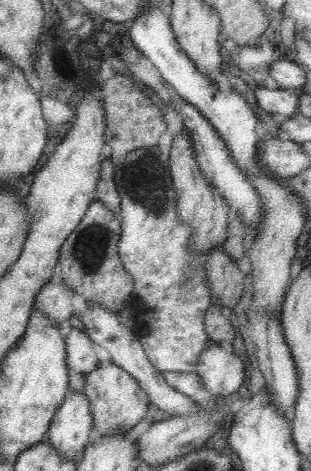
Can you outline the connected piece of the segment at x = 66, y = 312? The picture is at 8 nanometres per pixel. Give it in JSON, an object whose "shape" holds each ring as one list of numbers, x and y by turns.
{"shape":[[57,276,50,278,35,297,32,310,40,312,45,318,59,326,61,332,68,328,67,320,72,314,69,299,72,292]]}

